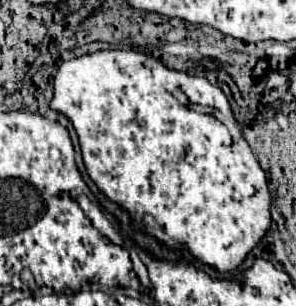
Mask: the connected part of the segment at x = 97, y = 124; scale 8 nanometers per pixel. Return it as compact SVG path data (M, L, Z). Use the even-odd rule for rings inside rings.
M116 49L116 51L96 51L96 53L90 53L90 55L82 55L82 57L64 61L60 65L60 69L56 73L56 81L54 81L54 97L50 101L50 109L56 109L58 113L62 113L74 125L74 131L78 135L80 149L82 149L82 161L84 161L84 167L88 171L88 177L94 181L94 185L112 203L120 205L128 213L128 217L130 217L130 221L134 225L144 225L144 233L148 233L150 237L162 241L166 247L170 247L170 249L184 249L186 247L186 251L196 261L200 261L204 265L210 265L210 267L214 267L214 269L224 273L224 271L232 271L232 269L240 267L246 261L248 253L254 251L260 245L260 241L270 233L270 225L272 225L272 215L270 215L272 197L270 197L266 173L262 171L258 159L254 157L254 153L250 151L246 139L242 137L240 125L236 123L236 119L232 115L232 109L230 109L230 103L228 103L226 95L216 85L212 85L206 77L196 77L196 75L188 75L188 73L182 73L182 71L168 69L156 57L144 55L144 53L138 53L138 51L122 51L122 49ZM178 87L188 97L188 103L180 103L176 99L174 93L176 93ZM212 113L228 113L228 117L230 117L230 131Z

